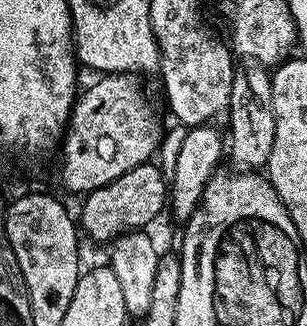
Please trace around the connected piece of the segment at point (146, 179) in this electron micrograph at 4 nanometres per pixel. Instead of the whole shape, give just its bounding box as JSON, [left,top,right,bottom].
[79,162,167,244]

